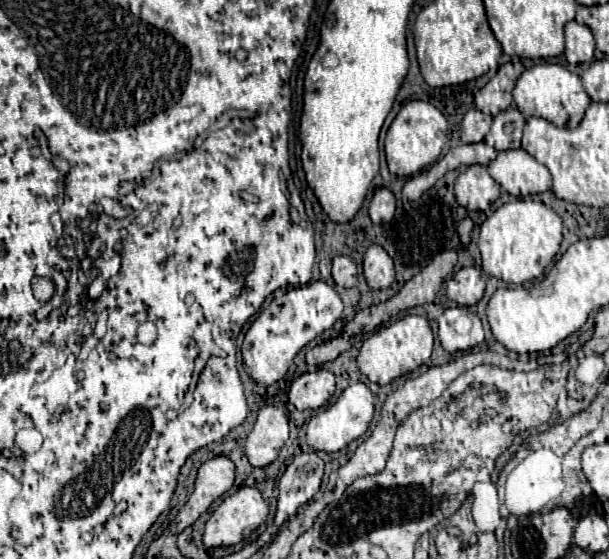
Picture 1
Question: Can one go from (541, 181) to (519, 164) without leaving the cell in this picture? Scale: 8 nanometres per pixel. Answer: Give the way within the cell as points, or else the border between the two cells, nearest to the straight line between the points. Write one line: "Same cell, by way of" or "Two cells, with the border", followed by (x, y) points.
Same cell, by way of (531, 175)

